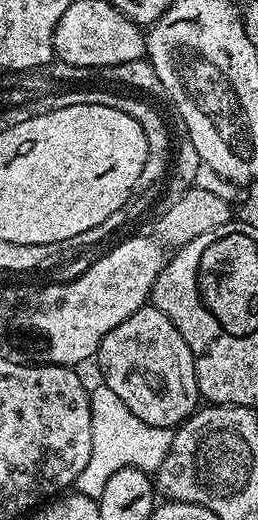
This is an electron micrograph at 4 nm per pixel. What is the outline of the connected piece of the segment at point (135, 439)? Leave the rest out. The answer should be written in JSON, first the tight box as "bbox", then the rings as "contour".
{"bbox":[76,384,174,498],"contour":[[[95,384],[89,390],[90,410],[92,411],[92,455],[88,455],[88,467],[80,471],[76,482],[77,492],[86,497],[99,498],[104,491],[108,479],[116,475],[124,467],[156,471],[164,463],[168,451],[172,447],[174,429],[161,429],[140,420],[132,411],[128,411],[128,403],[116,395],[107,385]]]}

